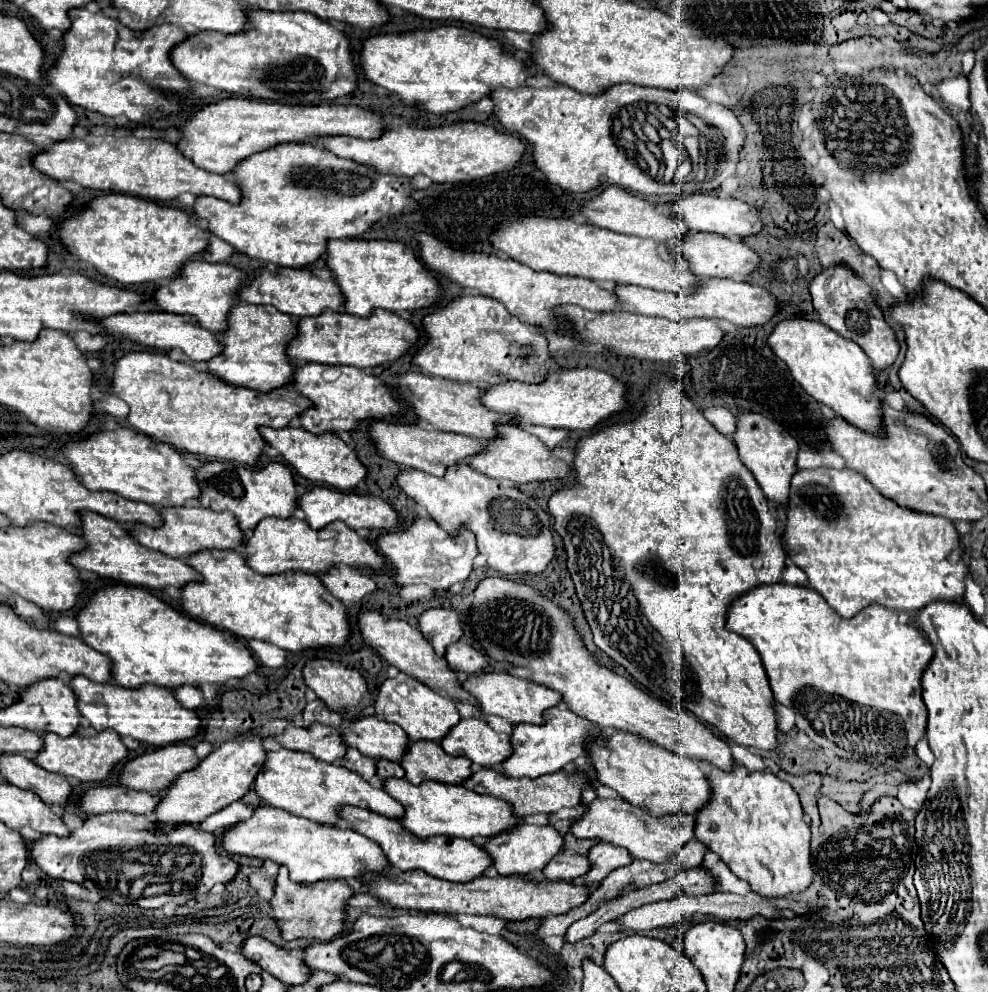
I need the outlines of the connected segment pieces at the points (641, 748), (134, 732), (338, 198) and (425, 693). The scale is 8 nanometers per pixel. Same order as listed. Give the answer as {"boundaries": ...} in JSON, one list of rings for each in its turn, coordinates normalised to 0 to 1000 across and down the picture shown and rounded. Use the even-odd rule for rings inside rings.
{"boundaries":[[[[619,738],[613,748],[601,748],[597,764],[609,790],[621,794],[636,810],[652,815],[664,825],[674,821],[706,821],[721,802],[721,792],[709,768],[692,766],[634,738]]],[[[77,681],[71,685],[71,692],[79,700],[79,714],[85,726],[95,736],[117,736],[121,742],[132,742],[136,746],[154,750],[154,752],[170,752],[174,748],[188,748],[202,738],[202,724],[198,718],[186,714],[174,696],[146,692],[142,696],[121,694],[119,690],[99,690],[85,681]]],[[[283,145],[279,149],[261,153],[237,171],[237,179],[245,192],[245,204],[233,206],[221,200],[198,200],[196,212],[211,222],[211,232],[221,240],[233,244],[253,260],[277,264],[285,270],[310,270],[330,256],[330,246],[340,240],[362,240],[389,220],[401,220],[409,214],[419,214],[423,204],[417,200],[421,190],[413,179],[399,175],[385,175],[368,165],[344,159],[334,151],[316,145]]],[[[405,679],[399,685],[393,683],[385,692],[385,698],[383,698],[383,704],[381,704],[381,722],[383,724],[389,724],[391,728],[403,730],[415,742],[417,748],[423,748],[423,746],[445,748],[451,742],[451,738],[455,738],[455,734],[466,728],[466,720],[464,720],[464,716],[462,716],[462,712],[460,712],[460,708],[455,704],[445,702],[437,694],[425,690],[423,685],[419,685],[419,683],[411,681],[411,679]],[[405,688],[411,688],[415,692],[415,702],[413,704],[407,704],[401,698],[401,690],[405,690]],[[391,710],[397,710],[397,714],[391,712]]]]}

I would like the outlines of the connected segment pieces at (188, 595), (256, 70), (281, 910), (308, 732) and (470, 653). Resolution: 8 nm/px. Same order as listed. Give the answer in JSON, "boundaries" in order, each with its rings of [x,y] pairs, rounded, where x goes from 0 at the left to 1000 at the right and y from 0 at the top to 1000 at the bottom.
{"boundaries":[[[[206,554],[192,560],[190,567],[206,581],[206,587],[192,587],[184,593],[184,613],[190,621],[249,645],[273,647],[291,657],[346,653],[352,649],[350,613],[330,595],[322,581],[310,577],[263,581],[251,573],[247,558],[237,554]]],[[[253,10],[255,28],[245,34],[202,32],[174,50],[174,65],[186,73],[192,83],[219,87],[231,95],[263,101],[279,101],[285,105],[322,105],[356,95],[362,87],[362,69],[356,60],[354,40],[334,22],[310,12],[269,12]]],[[[283,873],[277,891],[277,903],[273,907],[273,915],[277,919],[277,927],[283,933],[285,948],[320,948],[332,950],[348,940],[350,927],[350,909],[358,903],[358,897],[350,887],[326,887],[320,891],[300,891],[291,883],[291,875]]],[[[291,730],[291,734],[277,744],[291,756],[312,758],[322,766],[334,770],[346,766],[352,756],[352,752],[348,752],[344,736],[326,730],[318,730],[316,734],[300,734],[298,730]]],[[[466,645],[466,647],[462,647],[462,649],[457,649],[453,653],[451,665],[457,671],[462,671],[468,677],[474,677],[474,679],[478,679],[482,675],[488,675],[488,673],[492,673],[496,669],[494,661],[490,661],[484,653],[480,653],[478,649],[474,649],[470,645]]]]}

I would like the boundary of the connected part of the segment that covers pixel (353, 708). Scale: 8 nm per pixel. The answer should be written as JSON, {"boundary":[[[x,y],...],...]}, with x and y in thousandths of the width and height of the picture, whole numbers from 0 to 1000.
{"boundary":[[[320,663],[320,665],[312,665],[306,677],[308,677],[310,692],[314,696],[318,696],[324,706],[328,706],[332,716],[344,718],[350,726],[362,726],[364,722],[368,722],[368,716],[379,712],[379,708],[374,706],[374,694],[370,690],[368,681],[362,675],[358,675],[358,673],[350,673],[344,667],[322,665]]]}

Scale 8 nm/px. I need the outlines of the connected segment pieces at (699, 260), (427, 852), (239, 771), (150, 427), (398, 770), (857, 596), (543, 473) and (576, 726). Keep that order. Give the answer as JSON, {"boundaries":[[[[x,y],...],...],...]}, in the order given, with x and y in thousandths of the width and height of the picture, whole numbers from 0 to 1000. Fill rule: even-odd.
{"boundaries":[[[[698,234],[696,242],[682,252],[692,256],[698,262],[698,272],[706,280],[743,280],[753,284],[769,268],[769,258],[761,250],[757,250],[753,244],[743,244],[729,236]]],[[[346,815],[344,825],[350,827],[356,833],[356,837],[383,849],[387,853],[393,869],[401,877],[407,877],[407,879],[427,877],[439,885],[447,885],[447,887],[455,887],[455,889],[478,889],[478,887],[490,883],[494,873],[498,873],[496,861],[488,853],[480,851],[478,847],[466,847],[460,843],[439,843],[433,847],[425,847],[423,843],[417,843],[417,839],[413,839],[405,829],[393,827],[385,821],[368,817],[368,815]]],[[[263,740],[241,742],[221,752],[211,764],[202,768],[200,774],[182,780],[182,784],[166,798],[166,804],[156,817],[156,821],[160,823],[162,835],[172,837],[184,829],[202,831],[213,821],[243,806],[255,794],[257,784],[269,766],[269,756],[265,752],[265,746],[267,744]]],[[[132,355],[123,359],[117,365],[113,395],[132,409],[130,425],[136,433],[192,458],[225,466],[235,464],[247,470],[259,470],[269,450],[261,435],[263,429],[289,431],[296,421],[316,411],[316,405],[298,389],[267,397],[229,387],[206,371],[178,365],[158,355]]],[[[385,766],[385,768],[383,768],[383,784],[385,784],[385,786],[393,786],[393,784],[409,784],[409,774],[407,774],[405,770]]],[[[844,472],[808,474],[800,490],[798,526],[791,544],[798,552],[798,563],[816,577],[820,593],[832,599],[852,623],[862,623],[866,617],[885,607],[907,617],[929,617],[947,605],[976,607],[976,585],[982,575],[974,563],[976,554],[966,528],[949,520],[937,520],[911,512],[907,506],[895,502],[868,476]],[[964,554],[972,558],[970,569],[960,567],[960,558]]],[[[506,429],[506,442],[494,446],[494,456],[482,458],[474,462],[474,468],[502,484],[514,484],[520,488],[536,488],[536,486],[555,486],[555,484],[571,484],[577,478],[577,470],[563,462],[540,438],[532,435],[524,429]]],[[[557,714],[551,718],[551,730],[522,730],[518,740],[520,760],[508,770],[508,780],[512,782],[534,782],[545,784],[551,780],[561,780],[569,776],[573,770],[581,768],[587,762],[595,762],[595,750],[601,746],[615,744],[603,730],[583,722],[575,714]]]]}

